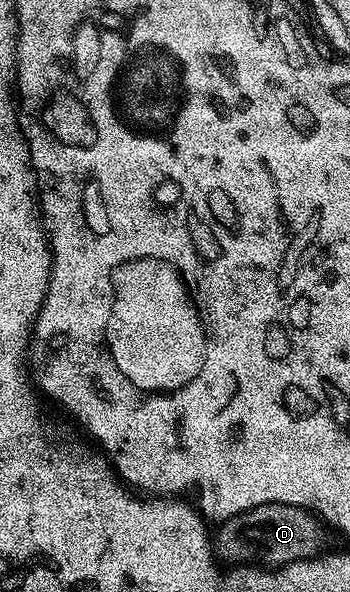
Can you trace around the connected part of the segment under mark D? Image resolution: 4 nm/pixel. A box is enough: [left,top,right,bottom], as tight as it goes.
[215,503,322,569]

